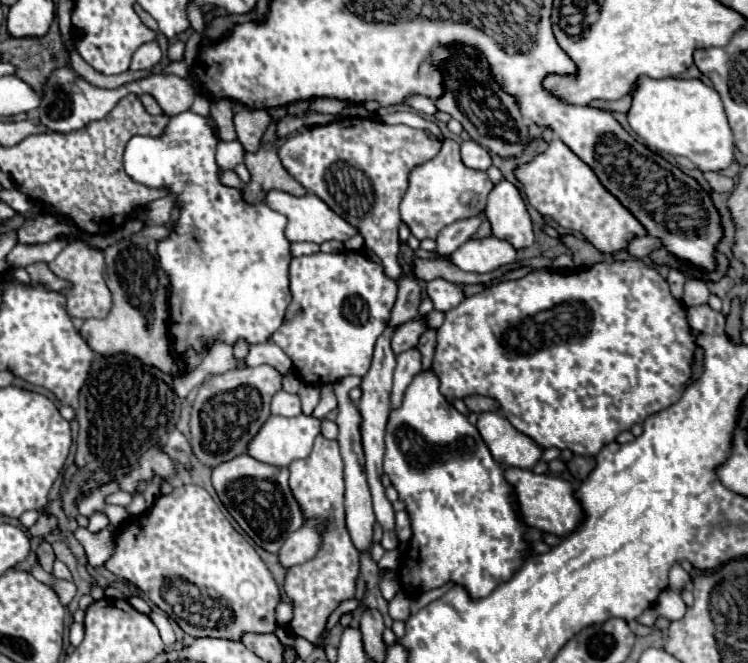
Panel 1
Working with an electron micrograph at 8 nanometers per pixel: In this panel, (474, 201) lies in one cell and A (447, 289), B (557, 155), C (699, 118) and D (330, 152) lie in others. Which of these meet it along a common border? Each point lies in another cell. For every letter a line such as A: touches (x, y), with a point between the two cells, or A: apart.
A: apart
B: apart
C: apart
D: touches (408, 179)

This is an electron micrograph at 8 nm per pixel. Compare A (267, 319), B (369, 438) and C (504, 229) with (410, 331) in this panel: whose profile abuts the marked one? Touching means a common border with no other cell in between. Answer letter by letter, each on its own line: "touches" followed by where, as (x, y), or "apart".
A: apart
B: touches (389, 343)
C: apart

